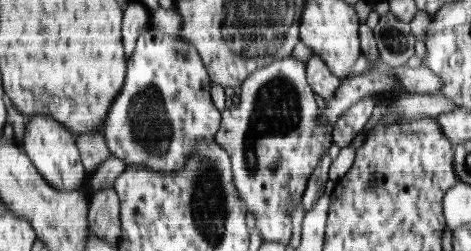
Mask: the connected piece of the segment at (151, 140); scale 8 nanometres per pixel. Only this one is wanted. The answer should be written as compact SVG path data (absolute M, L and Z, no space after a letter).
M152 26L144 29L137 39L134 52L128 56L127 81L112 105L102 131L113 155L116 155L126 168L137 166L162 174L183 169L197 146L205 142L215 142L215 137L221 129L220 111L214 107L210 97L210 78L203 58L190 42L184 41L178 35L161 32Z

